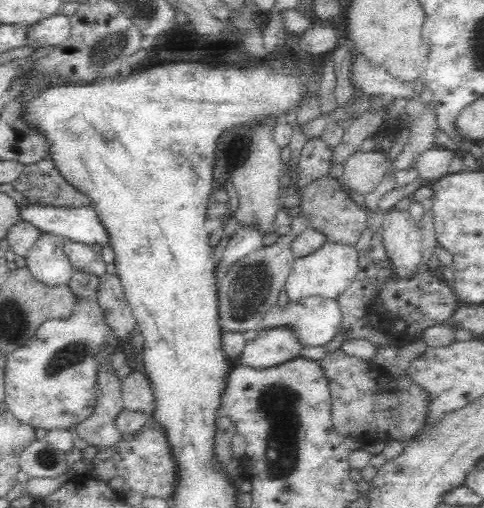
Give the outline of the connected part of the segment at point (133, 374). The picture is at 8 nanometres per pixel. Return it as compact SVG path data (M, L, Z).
M130 371L121 379L123 408L151 415L157 407L154 391L144 371Z

